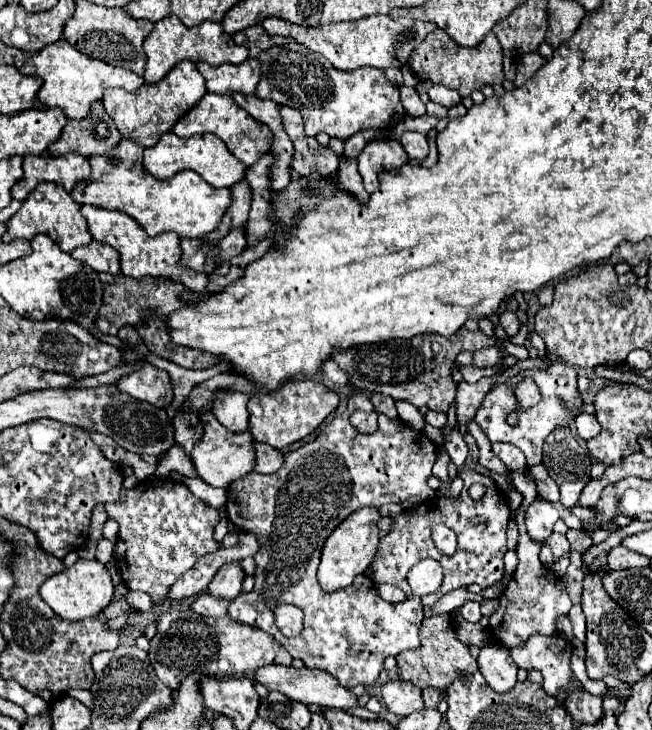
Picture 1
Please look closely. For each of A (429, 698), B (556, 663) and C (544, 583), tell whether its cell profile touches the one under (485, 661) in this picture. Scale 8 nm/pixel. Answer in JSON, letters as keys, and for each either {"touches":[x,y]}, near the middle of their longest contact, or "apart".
{"A":"apart","B":{"touches":[513,659]},"C":{"touches":[502,645]}}

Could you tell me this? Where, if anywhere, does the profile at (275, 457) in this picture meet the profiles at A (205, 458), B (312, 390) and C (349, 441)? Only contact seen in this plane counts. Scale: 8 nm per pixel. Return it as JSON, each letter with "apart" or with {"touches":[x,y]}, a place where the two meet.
{"A":{"touches":[255,456]},"B":{"touches":[269,445]},"C":{"touches":[275,471]}}

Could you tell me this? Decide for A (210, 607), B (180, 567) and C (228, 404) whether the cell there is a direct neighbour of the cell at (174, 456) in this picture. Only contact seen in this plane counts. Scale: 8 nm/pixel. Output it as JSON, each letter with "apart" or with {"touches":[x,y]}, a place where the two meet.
{"A":"apart","B":{"touches":[161,477]},"C":"apart"}

